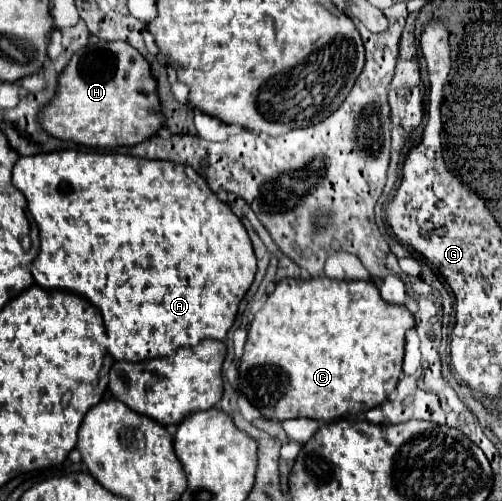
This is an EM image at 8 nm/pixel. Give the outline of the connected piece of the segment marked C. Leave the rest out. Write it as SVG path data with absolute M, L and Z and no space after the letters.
M281 279L267 303L253 317L243 357L239 363L239 393L259 409L265 419L315 419L331 421L345 413L363 413L381 405L395 389L405 347L405 331L413 327L413 315L403 305L389 305L381 299L371 281Z

